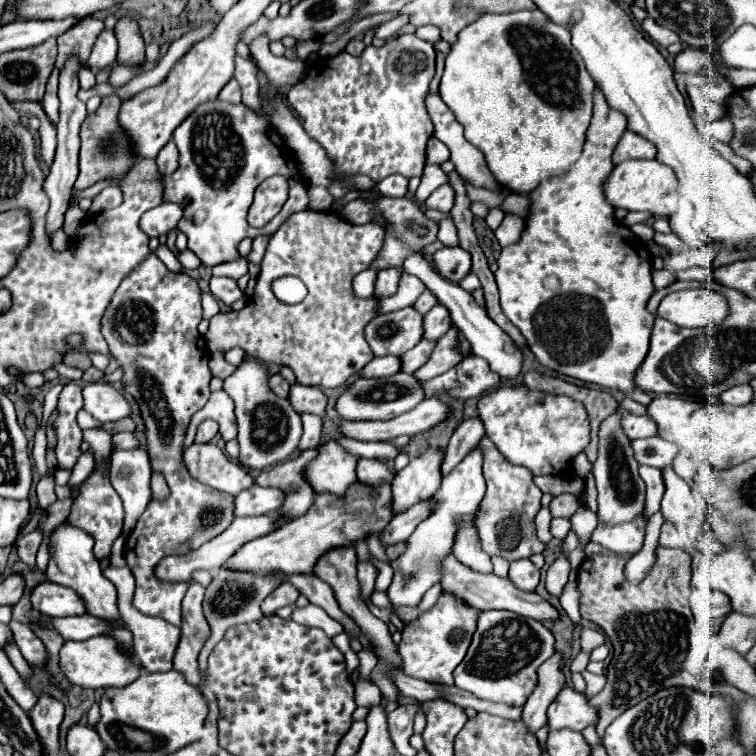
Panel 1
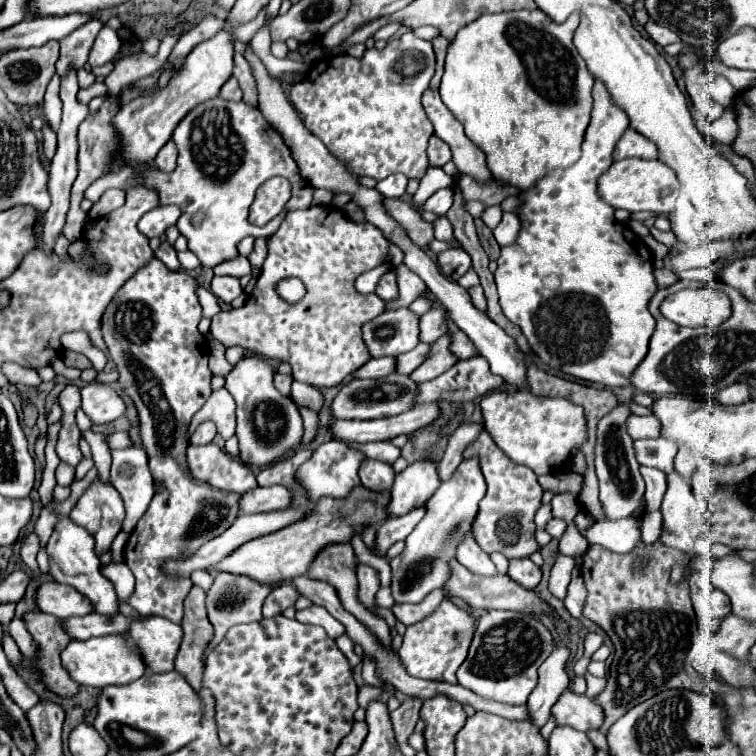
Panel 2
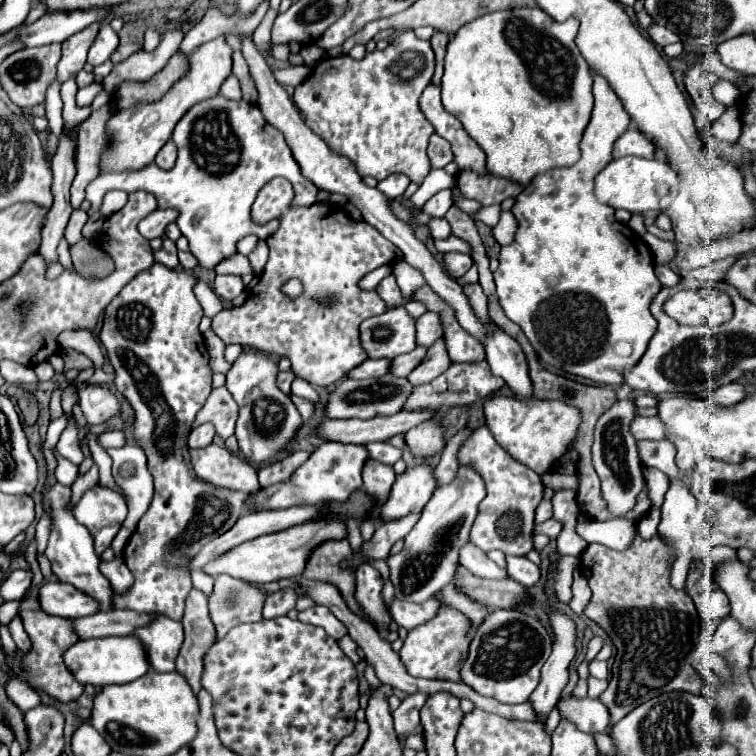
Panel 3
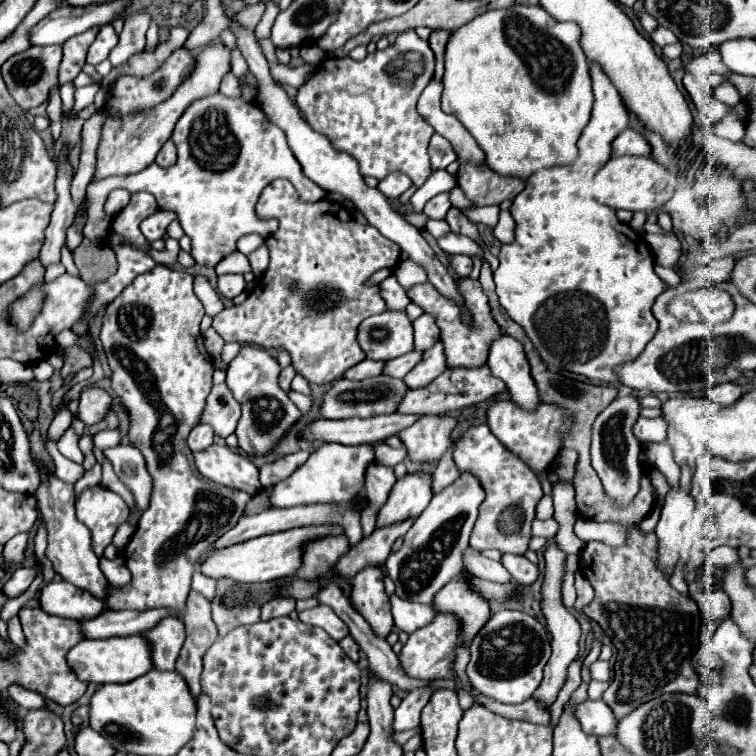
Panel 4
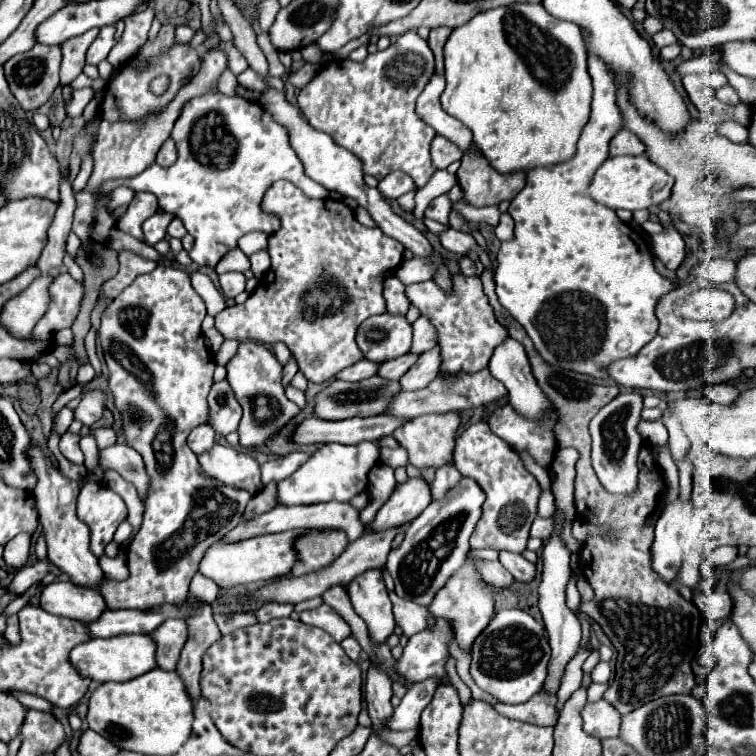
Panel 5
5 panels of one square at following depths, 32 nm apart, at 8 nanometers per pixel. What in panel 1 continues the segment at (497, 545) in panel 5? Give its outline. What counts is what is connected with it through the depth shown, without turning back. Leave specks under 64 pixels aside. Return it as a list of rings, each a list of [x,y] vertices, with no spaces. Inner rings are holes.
[[[484,436],[476,448],[482,450],[482,456],[484,456],[482,470],[484,470],[484,478],[488,486],[486,496],[480,502],[482,514],[476,520],[478,522],[476,530],[482,542],[482,550],[490,556],[498,554],[506,558],[508,562],[530,558],[532,554],[540,554],[544,550],[544,544],[536,538],[534,518],[536,518],[536,512],[540,510],[542,492],[534,484],[534,474],[528,468],[514,466],[510,460],[506,460],[498,452],[498,448],[490,442],[488,436]]]

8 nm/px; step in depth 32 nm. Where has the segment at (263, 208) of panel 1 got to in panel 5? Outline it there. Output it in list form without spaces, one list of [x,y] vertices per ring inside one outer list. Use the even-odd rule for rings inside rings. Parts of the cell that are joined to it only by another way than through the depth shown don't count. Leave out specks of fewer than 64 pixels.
[[[278,180],[276,184],[272,184],[272,188],[268,188],[262,208],[264,212],[274,212],[282,218],[282,228],[270,236],[268,252],[272,258],[272,266],[266,272],[266,278],[260,280],[258,288],[244,304],[224,308],[216,316],[216,328],[224,338],[254,340],[266,346],[282,340],[296,356],[300,372],[304,372],[310,382],[322,384],[334,380],[336,372],[364,358],[360,348],[356,348],[356,330],[368,316],[386,312],[386,302],[382,296],[384,274],[400,266],[404,246],[386,236],[380,228],[362,226],[356,220],[354,210],[348,208],[342,200],[310,200],[288,180]],[[328,280],[346,290],[328,290]]]

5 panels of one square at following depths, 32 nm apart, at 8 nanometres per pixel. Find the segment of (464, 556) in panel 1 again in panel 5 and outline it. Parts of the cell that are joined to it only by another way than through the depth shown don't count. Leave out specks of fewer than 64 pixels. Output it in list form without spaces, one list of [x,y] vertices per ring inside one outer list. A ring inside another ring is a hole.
[[[500,562],[480,564],[480,574],[482,574],[484,580],[488,580],[488,584],[492,584],[496,590],[508,590],[508,588],[514,584],[512,574],[510,574]]]

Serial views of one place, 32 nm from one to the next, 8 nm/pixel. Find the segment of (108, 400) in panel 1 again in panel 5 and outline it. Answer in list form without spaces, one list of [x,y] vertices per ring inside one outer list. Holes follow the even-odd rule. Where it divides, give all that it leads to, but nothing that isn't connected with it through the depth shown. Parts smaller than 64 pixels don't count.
[[[100,390],[84,392],[82,402],[74,410],[74,420],[80,420],[84,426],[92,426],[94,422],[100,420],[104,410],[104,394]]]

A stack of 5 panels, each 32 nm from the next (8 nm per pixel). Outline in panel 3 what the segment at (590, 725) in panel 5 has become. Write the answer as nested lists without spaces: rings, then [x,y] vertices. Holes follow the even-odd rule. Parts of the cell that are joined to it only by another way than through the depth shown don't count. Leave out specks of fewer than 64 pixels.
[[[572,696],[564,704],[560,704],[560,708],[562,714],[570,718],[570,722],[576,724],[577,728],[585,733],[608,734],[612,730],[610,712],[600,700],[592,700],[592,698],[576,700]]]

